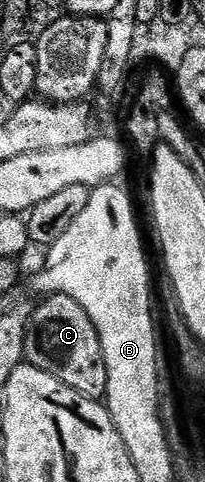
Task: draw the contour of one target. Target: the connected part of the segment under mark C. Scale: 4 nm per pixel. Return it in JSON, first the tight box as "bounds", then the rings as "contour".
{"bounds":[25,293,107,400],"contour":[[[53,293],[42,299],[45,300],[38,305],[37,311],[35,307],[31,315],[33,328],[31,338],[25,345],[28,366],[51,373],[63,381],[63,385],[83,393],[83,397],[104,400],[107,393],[107,365],[103,361],[99,333],[95,325],[91,325],[91,317],[87,317],[83,305],[69,295]]]}

